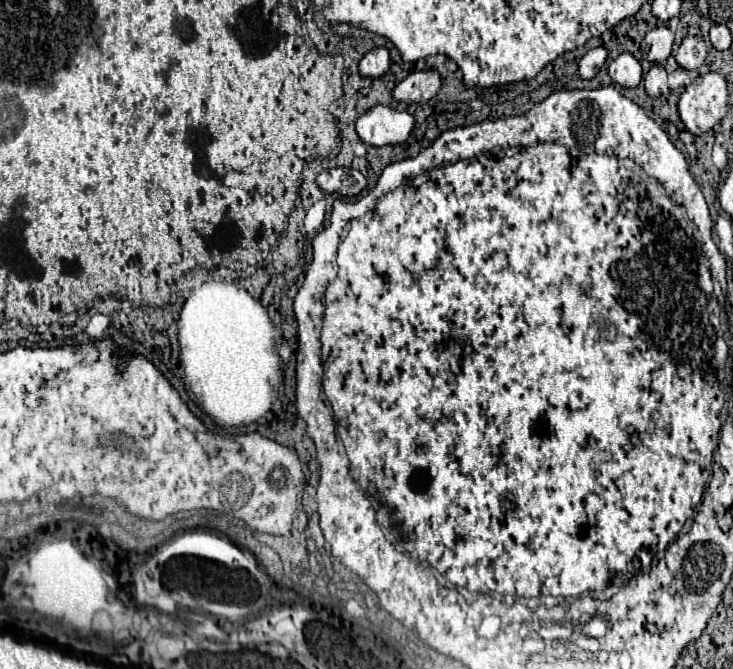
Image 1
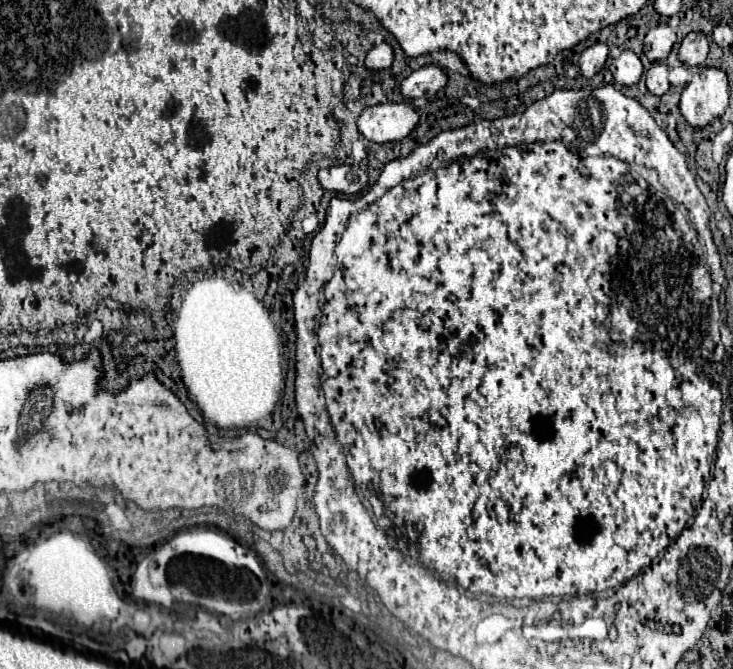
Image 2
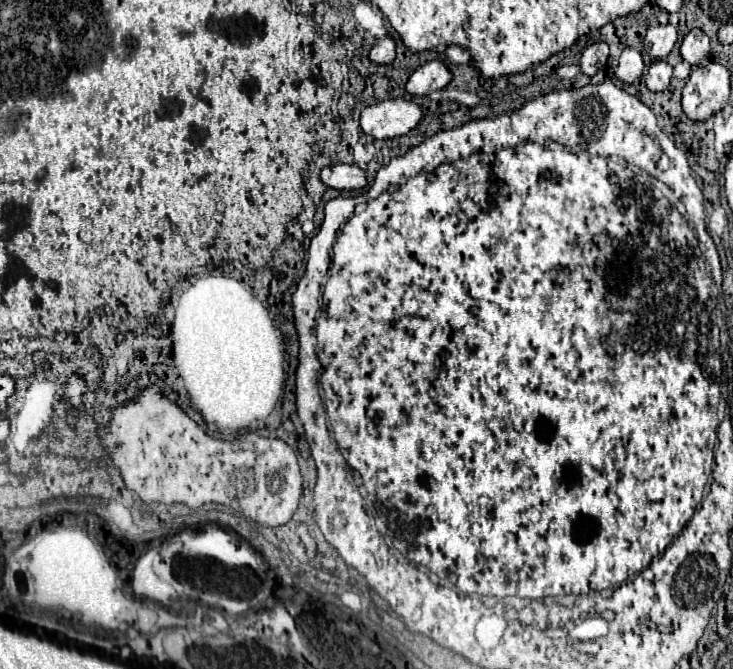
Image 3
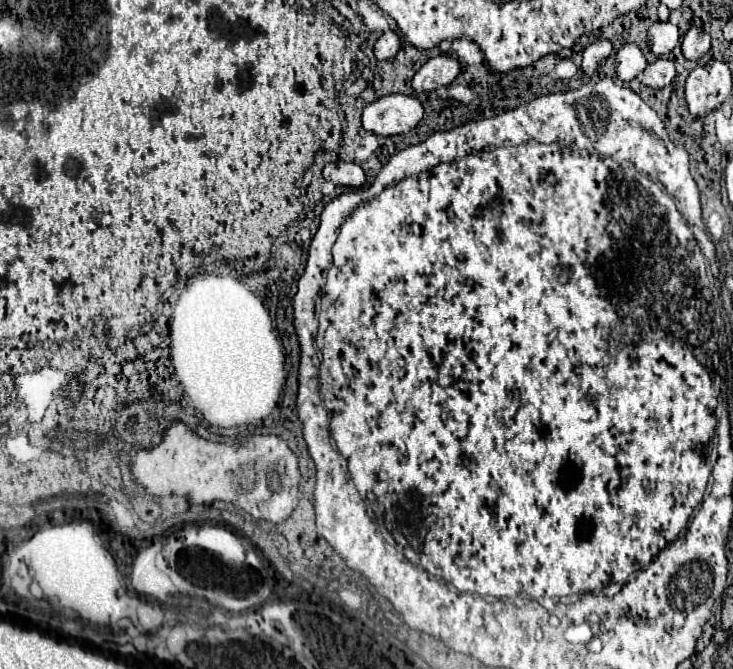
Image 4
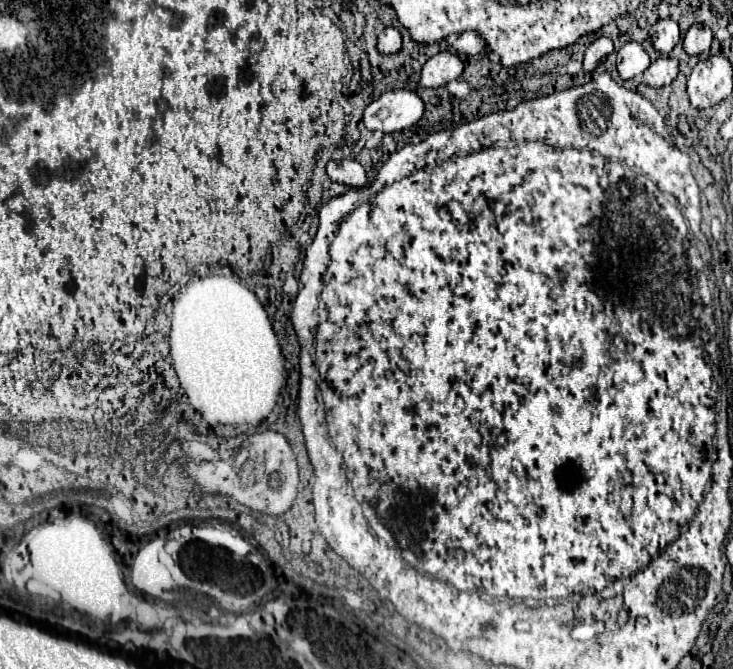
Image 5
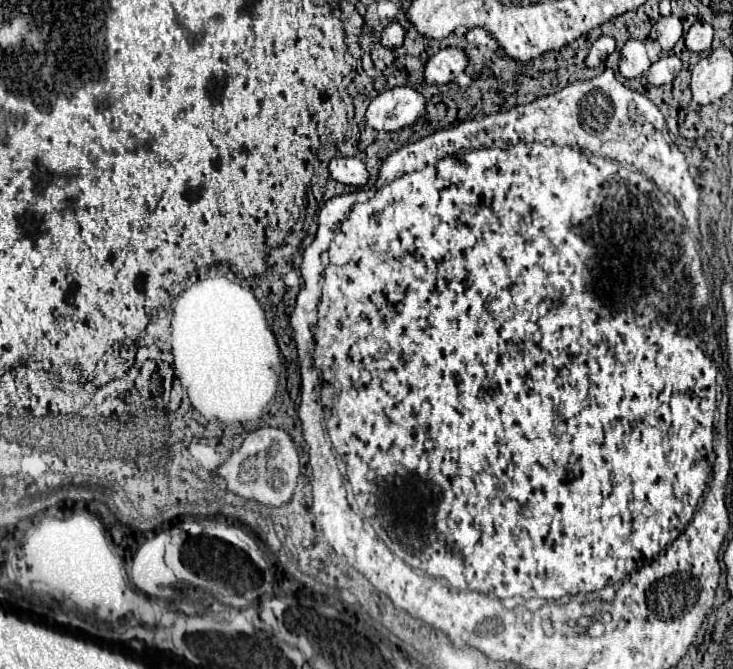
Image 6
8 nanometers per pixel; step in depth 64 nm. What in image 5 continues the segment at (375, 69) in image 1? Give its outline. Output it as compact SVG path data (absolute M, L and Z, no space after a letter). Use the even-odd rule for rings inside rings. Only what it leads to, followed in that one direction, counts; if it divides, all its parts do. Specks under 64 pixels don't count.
M388 26L384 28L384 32L378 36L378 50L384 54L394 54L402 48L402 36L398 32L398 28Z

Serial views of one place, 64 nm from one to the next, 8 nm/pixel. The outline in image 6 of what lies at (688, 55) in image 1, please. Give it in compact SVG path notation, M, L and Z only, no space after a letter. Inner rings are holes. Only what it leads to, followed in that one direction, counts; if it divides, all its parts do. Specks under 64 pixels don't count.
M694 22L686 34L686 48L692 52L708 52L712 46L714 28L708 22Z

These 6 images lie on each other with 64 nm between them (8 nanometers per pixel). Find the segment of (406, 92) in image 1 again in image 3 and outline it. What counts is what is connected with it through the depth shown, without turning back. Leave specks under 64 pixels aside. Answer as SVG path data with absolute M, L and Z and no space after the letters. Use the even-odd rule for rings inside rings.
M432 60L432 62L422 64L408 78L406 90L410 94L416 94L416 96L426 96L426 94L432 94L434 90L446 88L450 84L450 80L452 80L450 68L442 60Z

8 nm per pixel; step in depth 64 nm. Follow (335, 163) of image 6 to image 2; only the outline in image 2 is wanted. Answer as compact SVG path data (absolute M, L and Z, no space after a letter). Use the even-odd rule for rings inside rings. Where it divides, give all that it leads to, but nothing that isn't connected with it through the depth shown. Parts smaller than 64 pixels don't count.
M358 164L324 168L318 172L318 180L324 190L344 192L344 194L356 194L368 184L368 176Z

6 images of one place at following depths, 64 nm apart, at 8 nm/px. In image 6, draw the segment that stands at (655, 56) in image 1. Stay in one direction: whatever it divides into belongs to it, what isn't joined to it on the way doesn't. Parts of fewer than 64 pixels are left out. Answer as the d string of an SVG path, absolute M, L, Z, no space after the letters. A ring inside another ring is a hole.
M660 16L660 20L652 26L650 36L662 46L662 50L672 50L674 44L682 38L682 20L678 16Z

